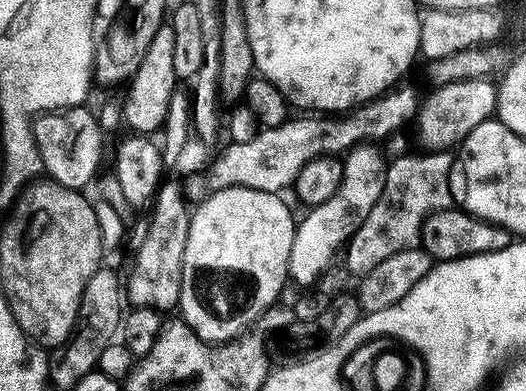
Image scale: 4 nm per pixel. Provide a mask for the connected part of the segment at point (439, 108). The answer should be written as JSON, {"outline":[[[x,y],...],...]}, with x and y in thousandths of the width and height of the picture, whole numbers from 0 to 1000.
{"outline":[[[894,202],[878,212],[829,217],[814,253],[804,256],[787,302],[798,327],[798,361],[808,384],[852,386],[873,373],[909,325],[909,315],[930,307],[943,284],[945,220],[928,202]]]}

